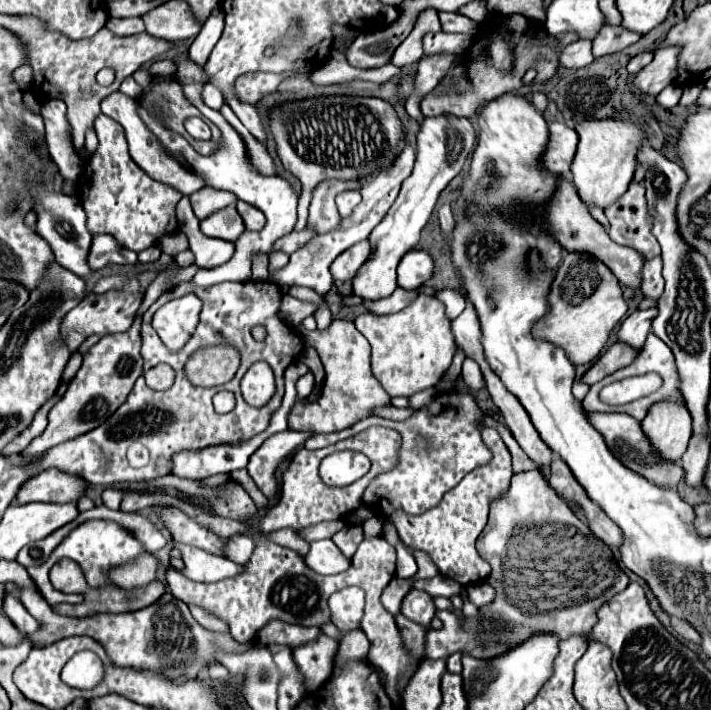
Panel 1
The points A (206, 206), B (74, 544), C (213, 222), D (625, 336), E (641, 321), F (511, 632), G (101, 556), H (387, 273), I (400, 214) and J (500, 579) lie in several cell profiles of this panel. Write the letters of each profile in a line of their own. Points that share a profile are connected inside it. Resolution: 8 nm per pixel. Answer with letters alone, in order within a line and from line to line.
A
B G
C
D E
F J
H I

